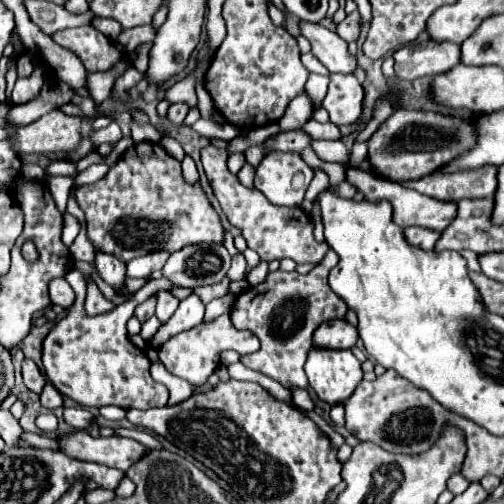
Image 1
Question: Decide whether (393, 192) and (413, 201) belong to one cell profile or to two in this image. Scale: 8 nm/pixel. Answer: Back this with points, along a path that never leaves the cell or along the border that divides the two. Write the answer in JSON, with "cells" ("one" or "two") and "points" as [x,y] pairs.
{"cells":"one","points":[[403,198]]}

